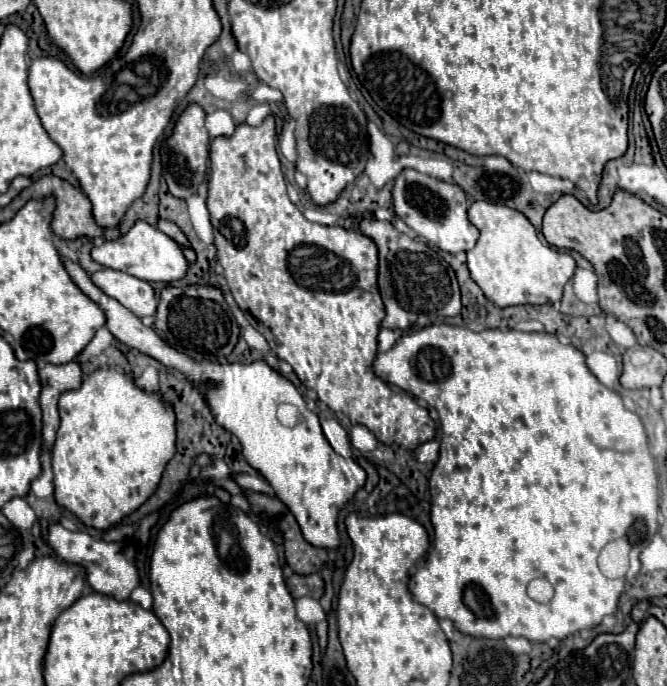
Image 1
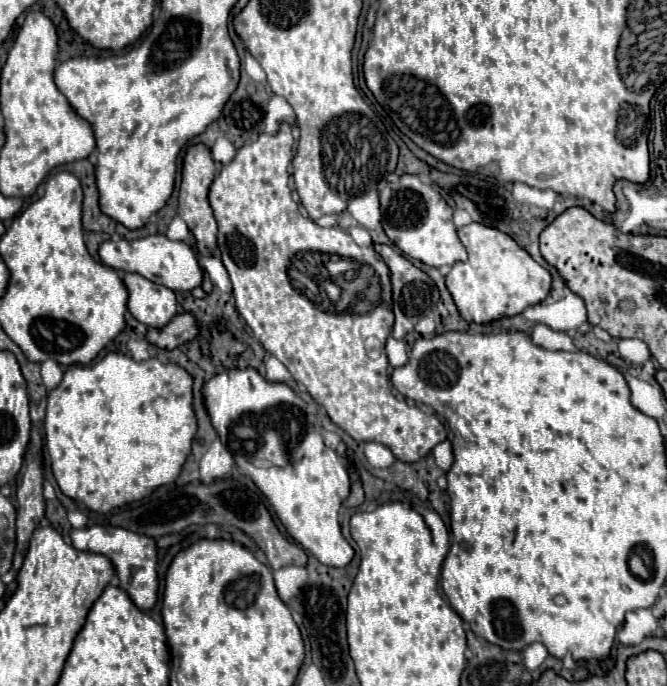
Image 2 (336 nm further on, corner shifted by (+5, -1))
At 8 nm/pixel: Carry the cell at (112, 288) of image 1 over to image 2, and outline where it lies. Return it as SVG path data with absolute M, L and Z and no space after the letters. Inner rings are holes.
M126 273L124 283L128 287L128 311L140 323L160 329L172 321L178 311L172 289L152 283L136 273Z

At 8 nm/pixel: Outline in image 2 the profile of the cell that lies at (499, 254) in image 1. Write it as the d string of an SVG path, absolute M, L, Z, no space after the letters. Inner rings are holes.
M470 223L458 229L458 237L468 253L478 253L478 257L468 255L466 263L456 263L446 275L448 293L452 295L454 305L464 321L488 325L504 317L514 317L526 307L542 303L550 293L550 273L538 265L512 237L506 237L506 233Z

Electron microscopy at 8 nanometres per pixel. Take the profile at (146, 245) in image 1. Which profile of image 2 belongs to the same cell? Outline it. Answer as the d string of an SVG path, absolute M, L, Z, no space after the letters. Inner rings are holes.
M148 235L144 239L134 241L104 241L98 253L104 265L124 273L138 273L158 285L166 285L172 291L192 291L194 287L202 285L204 271L192 247L184 241L170 241L166 235Z

